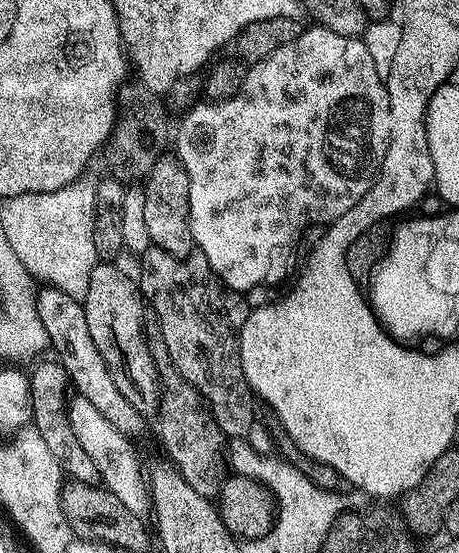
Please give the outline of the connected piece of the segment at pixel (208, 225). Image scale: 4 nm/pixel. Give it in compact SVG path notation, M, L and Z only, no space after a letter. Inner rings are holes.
M321 27L305 28L294 39L294 43L286 43L286 47L278 47L274 55L266 55L266 59L255 62L248 69L246 79L240 92L226 101L214 101L196 105L180 121L180 130L174 133L174 153L179 157L182 167L186 167L186 175L190 179L190 215L188 226L192 232L193 242L199 252L204 254L210 267L220 277L220 282L230 289L247 291L255 285L263 285L269 280L268 272L272 269L272 260L283 249L288 249L311 225L327 227L337 221L350 207L354 207L370 191L370 187L380 174L380 168L386 155L386 147L390 143L390 99L385 78L378 73L373 56L364 46L359 36L347 37L335 34L334 31Z

